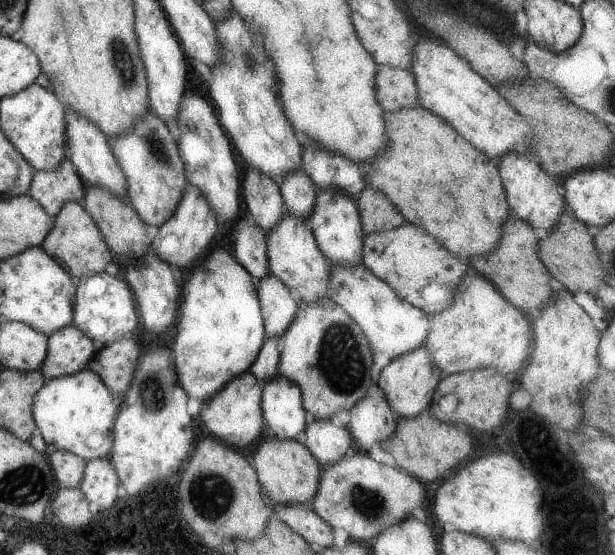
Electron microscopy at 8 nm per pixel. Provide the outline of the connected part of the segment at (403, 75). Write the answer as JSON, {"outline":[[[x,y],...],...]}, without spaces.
{"outline":[[[377,65],[375,97],[385,112],[399,111],[403,107],[417,107],[417,84],[411,71]]]}

